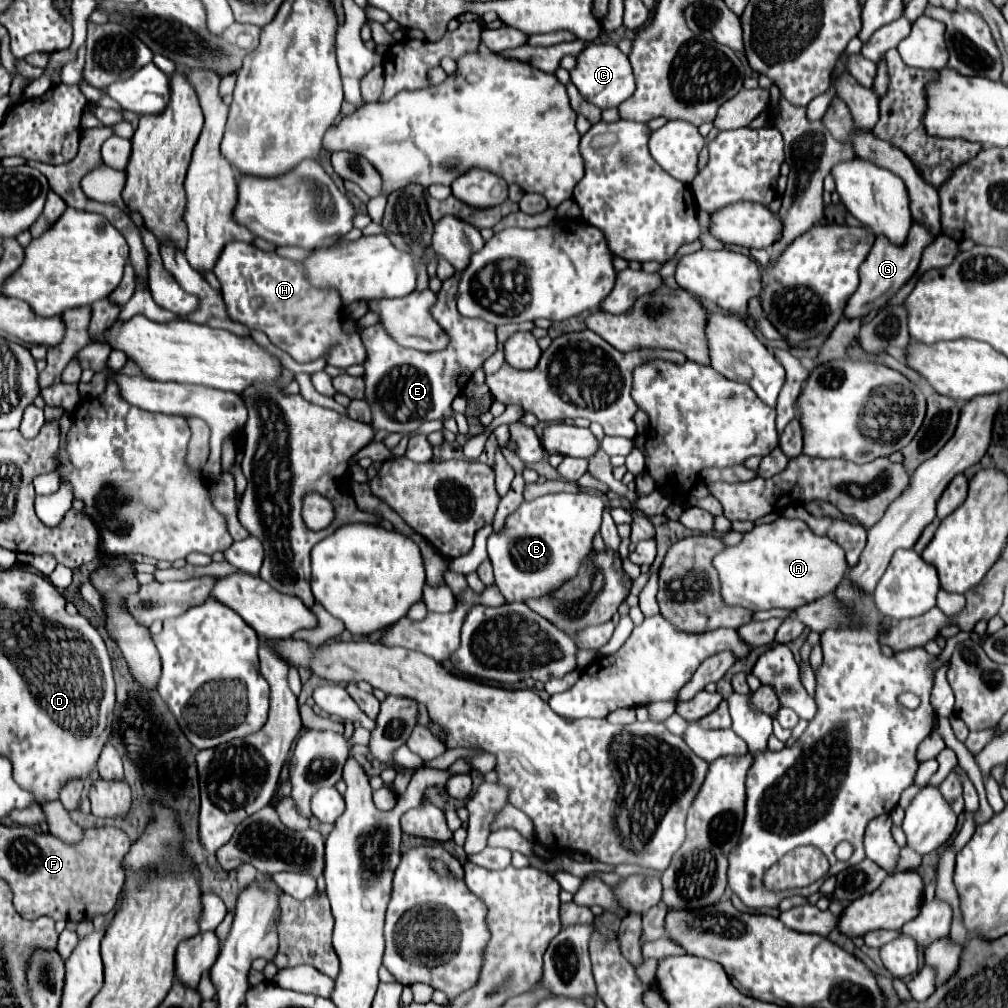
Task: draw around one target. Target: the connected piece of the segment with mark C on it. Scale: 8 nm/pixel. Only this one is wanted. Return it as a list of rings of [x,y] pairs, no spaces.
[[[601,42],[589,44],[577,56],[577,66],[575,70],[571,70],[571,82],[577,86],[577,90],[589,104],[599,106],[601,110],[619,106],[635,92],[635,78],[633,78],[629,58],[617,46],[601,44]]]

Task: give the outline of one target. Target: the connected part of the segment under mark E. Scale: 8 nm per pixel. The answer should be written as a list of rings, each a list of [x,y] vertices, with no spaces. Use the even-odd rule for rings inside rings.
[[[459,274],[443,282],[441,292],[437,294],[439,302],[431,308],[431,314],[447,332],[450,343],[443,352],[419,352],[399,346],[381,324],[369,326],[361,332],[363,344],[367,348],[365,360],[365,382],[367,382],[367,402],[373,410],[373,428],[387,432],[411,434],[425,420],[439,420],[451,408],[455,396],[459,396],[479,368],[495,350],[495,326],[483,320],[463,318],[455,306],[455,282]]]

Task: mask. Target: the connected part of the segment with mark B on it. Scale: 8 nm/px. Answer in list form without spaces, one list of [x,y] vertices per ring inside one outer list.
[[[545,494],[531,502],[523,502],[513,514],[507,516],[501,532],[493,532],[487,540],[489,560],[495,570],[495,584],[507,602],[523,602],[527,598],[541,598],[547,590],[555,590],[567,578],[577,574],[579,562],[589,554],[593,536],[601,526],[603,500],[591,494]]]

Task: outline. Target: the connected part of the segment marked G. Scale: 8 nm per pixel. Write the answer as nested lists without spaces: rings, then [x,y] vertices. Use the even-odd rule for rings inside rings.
[[[913,220],[911,230],[907,234],[907,240],[903,244],[893,244],[889,242],[885,236],[877,236],[875,244],[867,256],[867,260],[861,264],[859,268],[859,276],[861,276],[861,284],[855,290],[855,294],[847,300],[845,306],[845,316],[855,318],[859,314],[869,314],[871,310],[883,306],[887,302],[887,298],[891,298],[917,270],[919,262],[921,262],[921,254],[923,250],[935,240],[935,234],[921,222]]]

